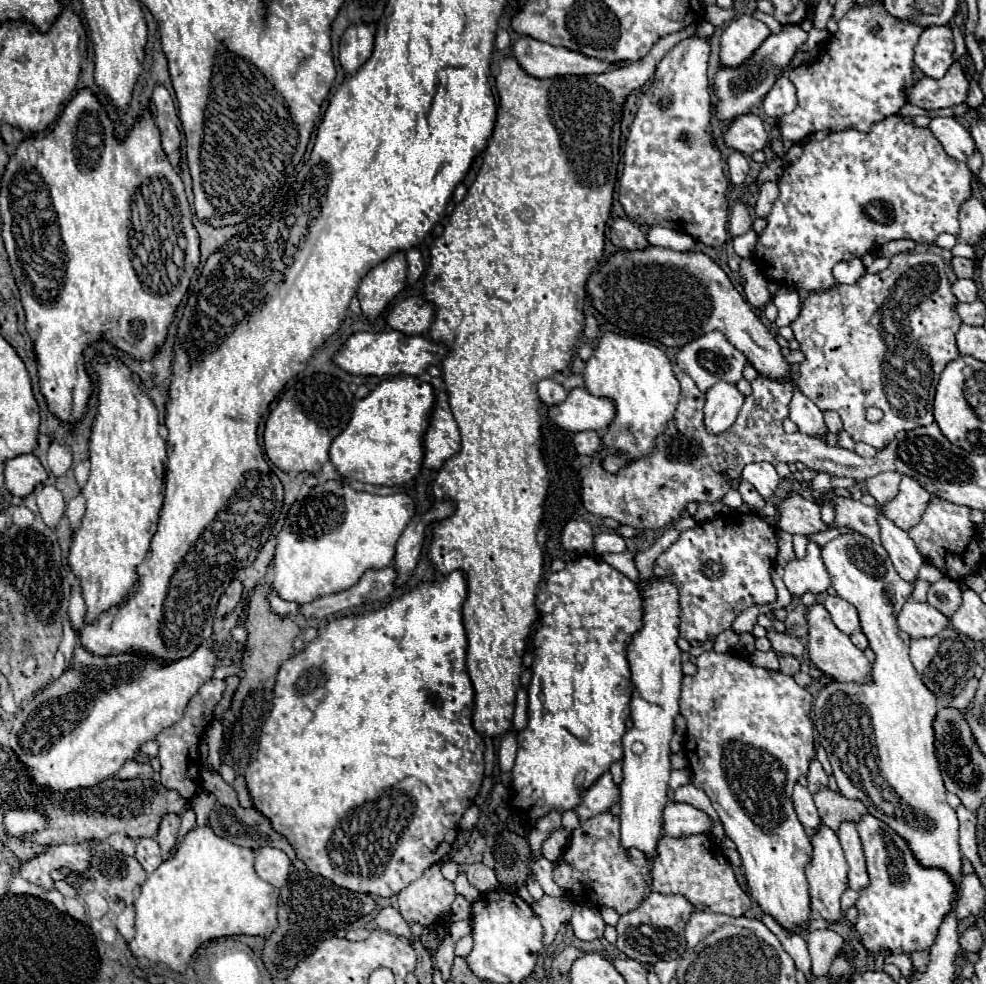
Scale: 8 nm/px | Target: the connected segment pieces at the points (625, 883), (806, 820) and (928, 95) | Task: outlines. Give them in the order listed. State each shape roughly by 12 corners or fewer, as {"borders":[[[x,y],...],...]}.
{"borders":[[[612,813],[582,821],[554,881],[574,901],[624,915],[650,887]],[[796,783],[792,803],[806,829],[820,825],[810,791]],[[954,29],[956,63],[942,79],[922,77],[908,93],[908,103],[930,109],[966,101],[970,83],[960,57],[964,33]]]}

